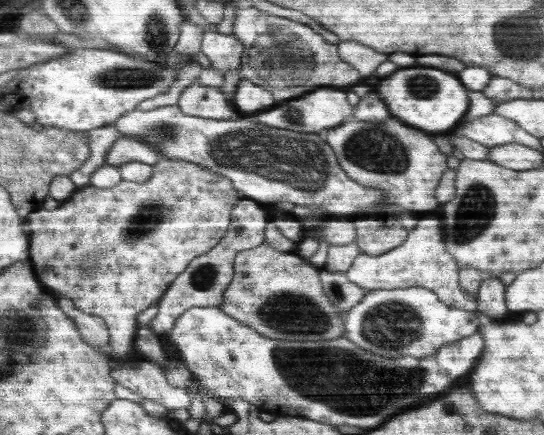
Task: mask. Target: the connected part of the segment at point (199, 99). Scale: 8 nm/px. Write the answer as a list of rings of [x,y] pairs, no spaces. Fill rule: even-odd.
[[[199,84],[186,88],[180,94],[177,105],[185,115],[200,118],[230,120],[240,115],[236,109],[230,107],[222,92]]]

